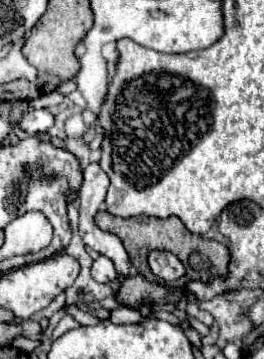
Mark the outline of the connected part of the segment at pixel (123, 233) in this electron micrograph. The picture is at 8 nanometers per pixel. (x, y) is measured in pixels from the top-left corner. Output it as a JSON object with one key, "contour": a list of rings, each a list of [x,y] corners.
{"contour":[[[101,211],[97,213],[95,217],[97,225],[103,229],[103,231],[109,231],[113,235],[117,235],[127,253],[129,253],[129,259],[131,259],[131,265],[141,273],[145,275],[147,279],[155,281],[149,265],[147,265],[147,253],[151,249],[165,249],[165,251],[171,251],[173,255],[179,257],[181,263],[187,263],[187,257],[189,253],[197,251],[197,253],[203,253],[203,255],[209,255],[209,261],[213,263],[213,275],[225,275],[227,273],[227,263],[229,263],[229,249],[219,243],[219,241],[211,241],[211,239],[205,239],[201,235],[195,235],[191,231],[187,231],[187,227],[181,223],[179,217],[167,217],[167,219],[159,219],[159,217],[147,217],[147,215],[139,215],[139,217],[129,217],[129,219],[123,219],[123,217],[115,217],[111,215],[109,211]]]}

